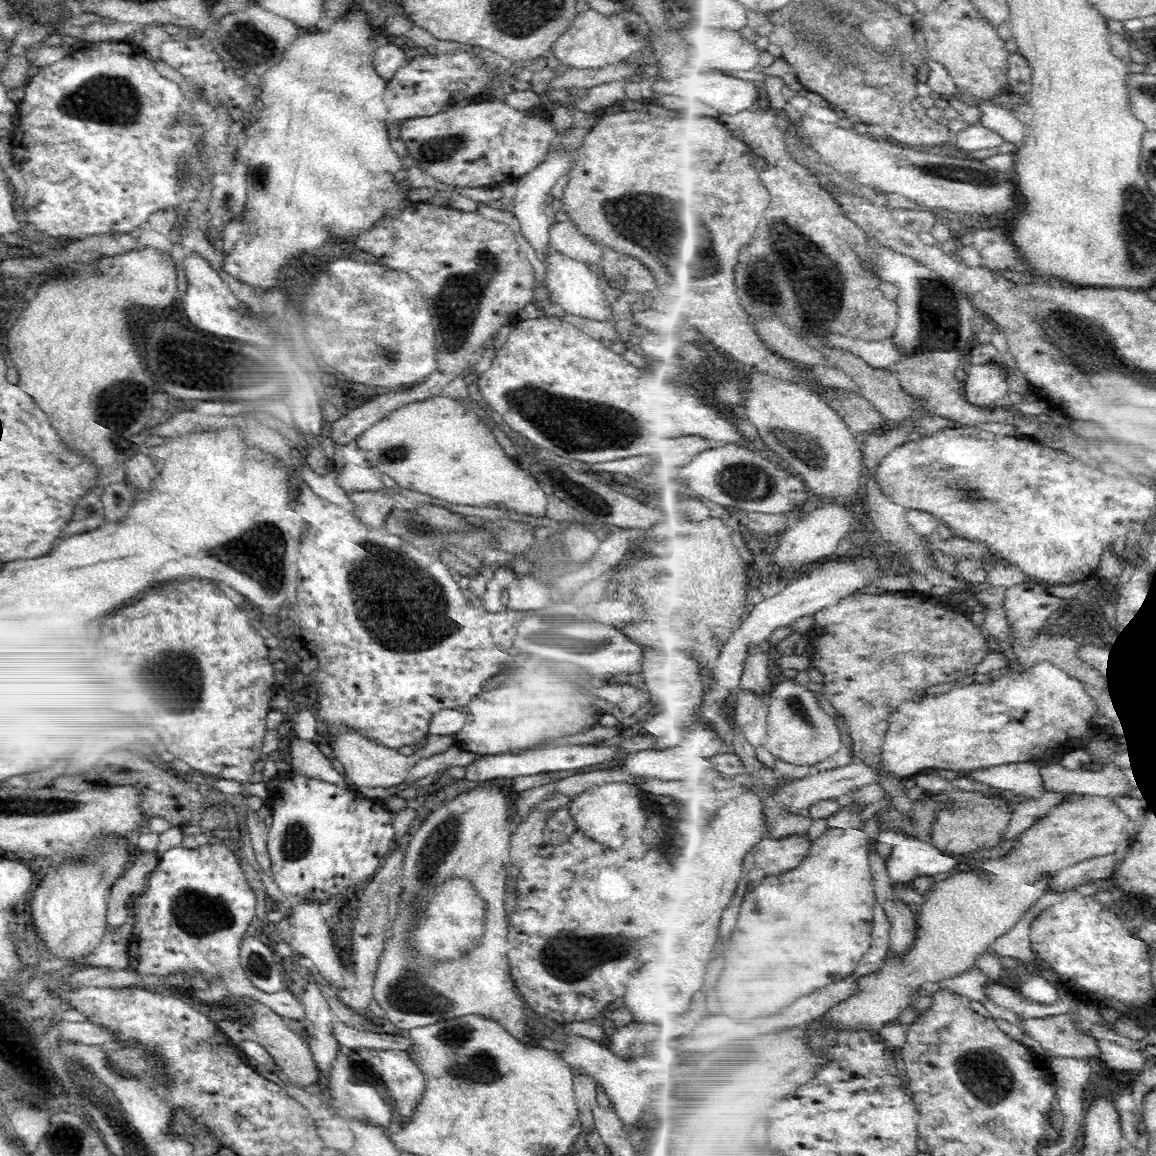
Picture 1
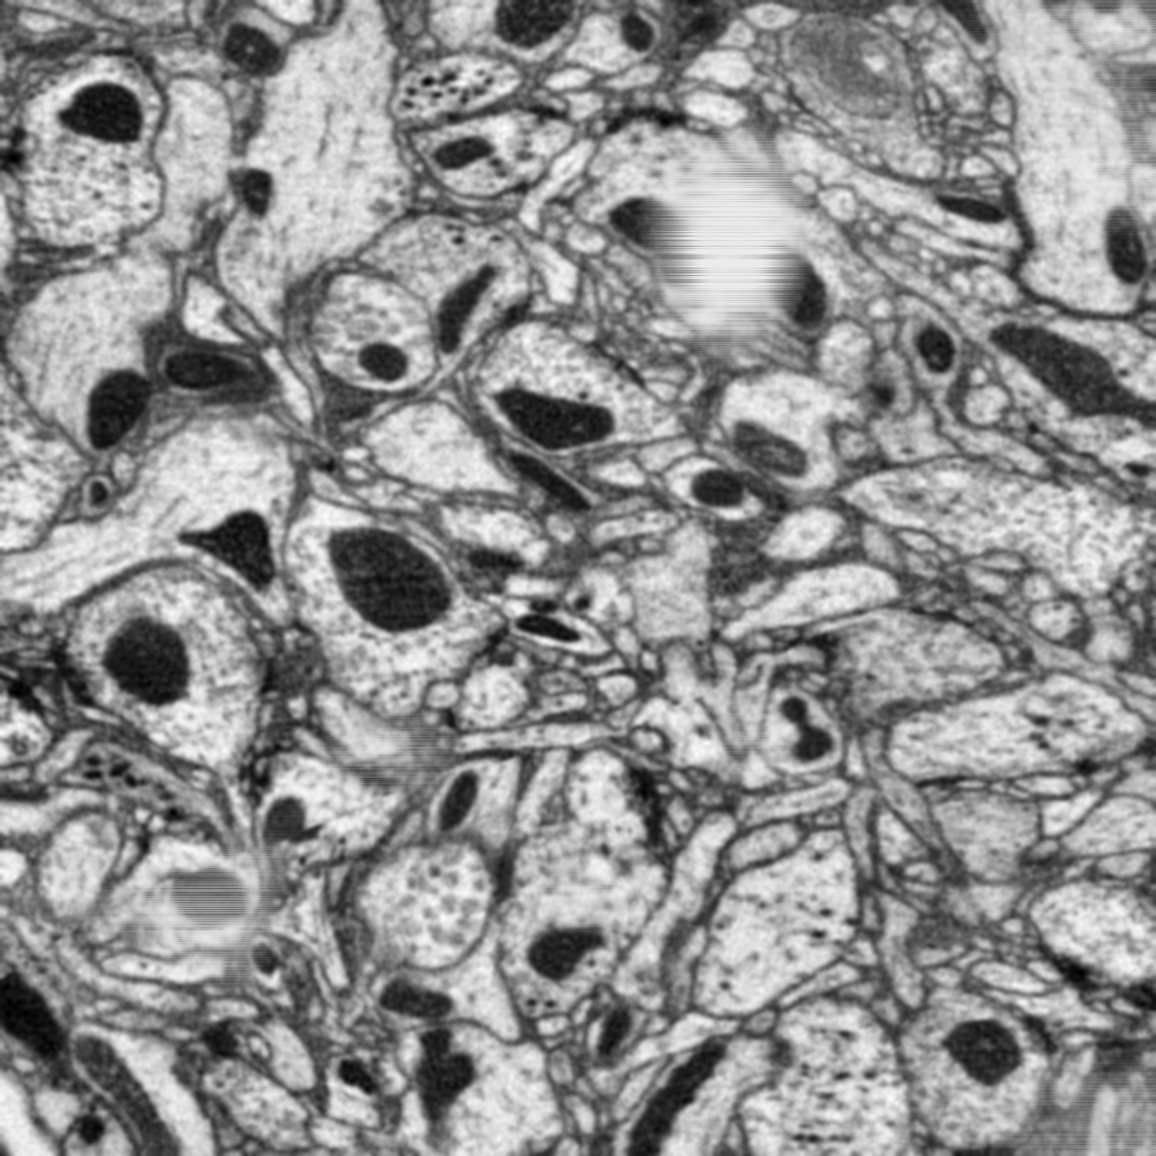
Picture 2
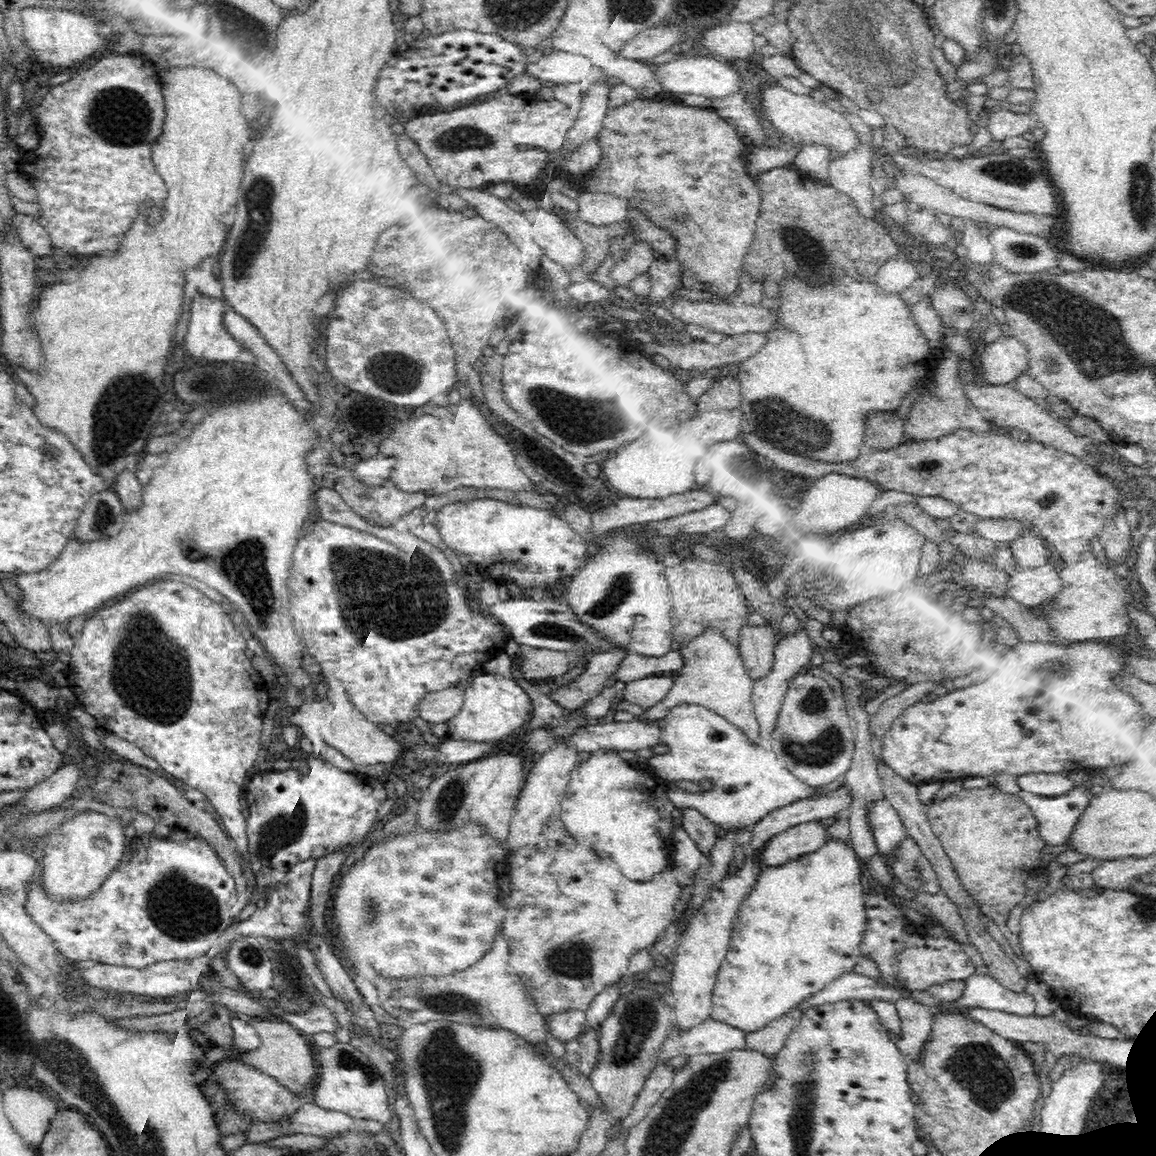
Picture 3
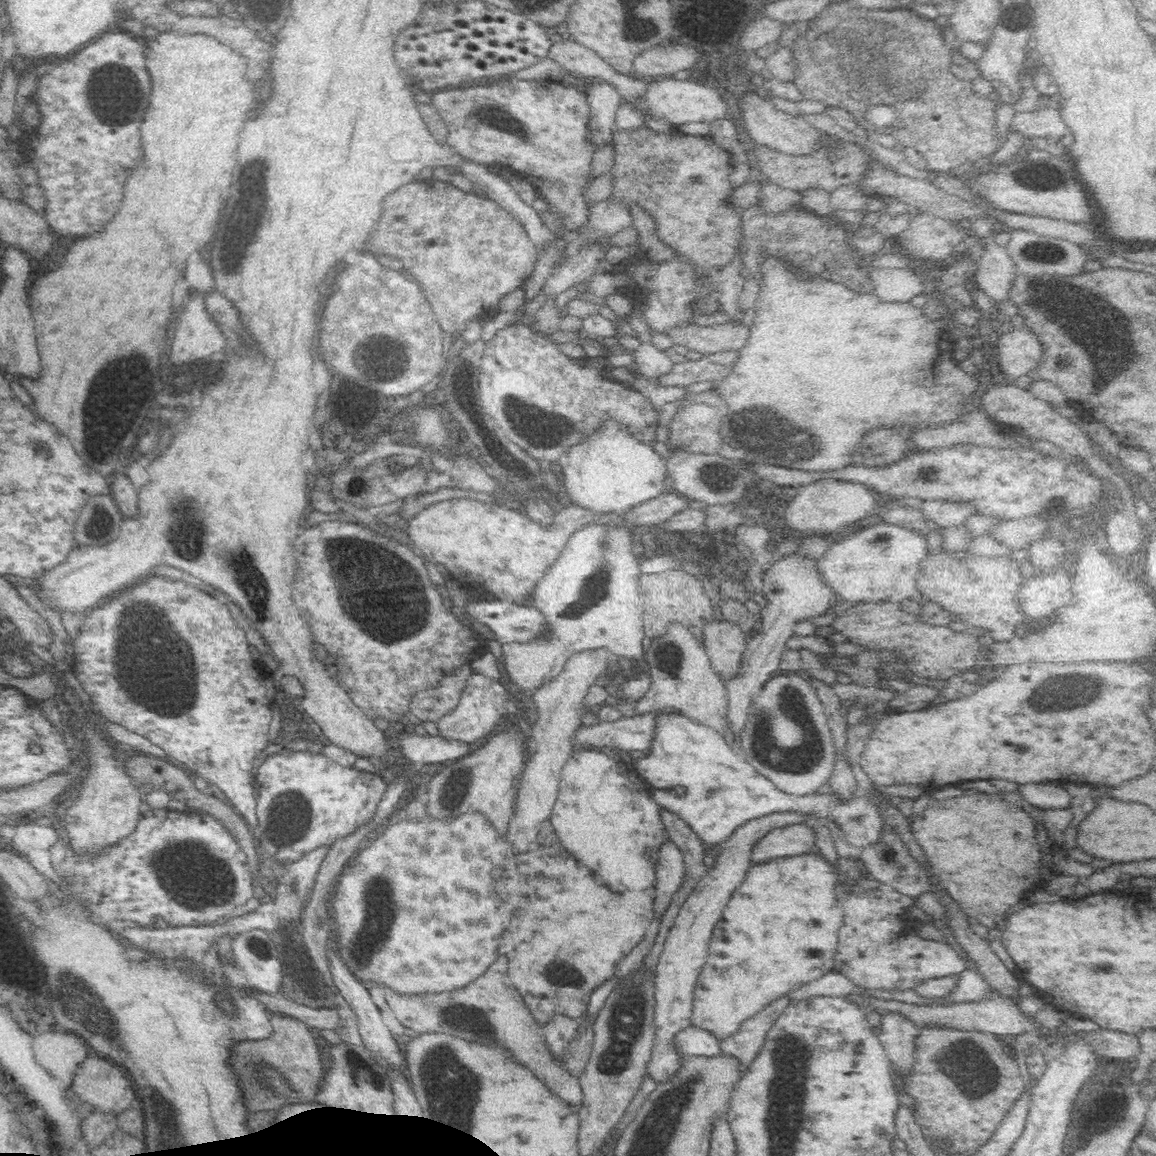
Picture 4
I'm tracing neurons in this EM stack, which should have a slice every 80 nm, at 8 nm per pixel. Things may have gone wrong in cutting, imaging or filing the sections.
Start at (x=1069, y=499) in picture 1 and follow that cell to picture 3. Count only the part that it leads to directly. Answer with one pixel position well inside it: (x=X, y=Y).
(x=993, y=476)

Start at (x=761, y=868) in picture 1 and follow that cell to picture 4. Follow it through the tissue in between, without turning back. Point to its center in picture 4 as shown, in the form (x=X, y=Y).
(x=796, y=840)

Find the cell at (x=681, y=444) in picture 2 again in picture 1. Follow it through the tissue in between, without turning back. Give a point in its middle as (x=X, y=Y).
(x=678, y=451)

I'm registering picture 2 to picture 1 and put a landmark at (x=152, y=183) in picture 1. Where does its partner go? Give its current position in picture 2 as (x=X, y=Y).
(x=152, y=191)

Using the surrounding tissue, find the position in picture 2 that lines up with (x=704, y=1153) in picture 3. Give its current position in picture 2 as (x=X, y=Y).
(x=682, y=1152)

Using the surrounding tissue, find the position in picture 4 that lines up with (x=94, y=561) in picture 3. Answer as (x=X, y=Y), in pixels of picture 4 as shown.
(x=96, y=560)

